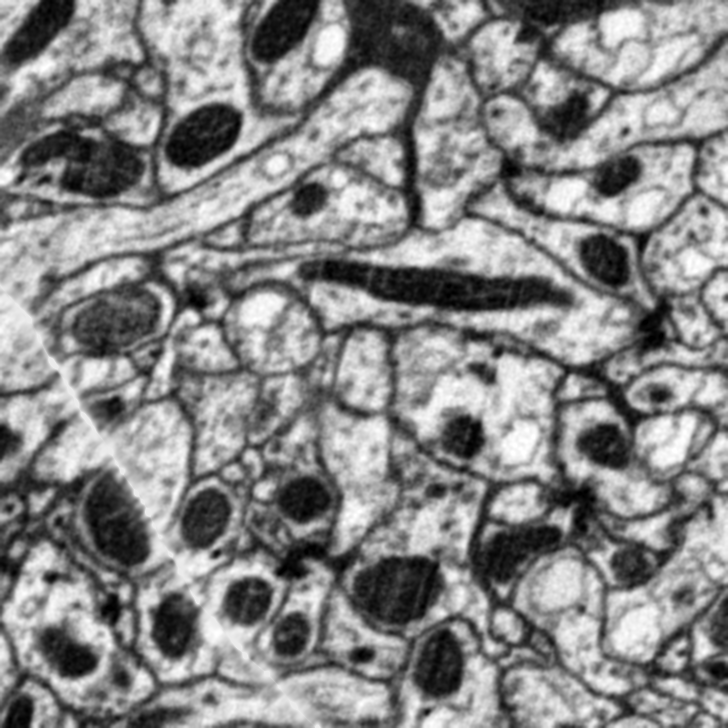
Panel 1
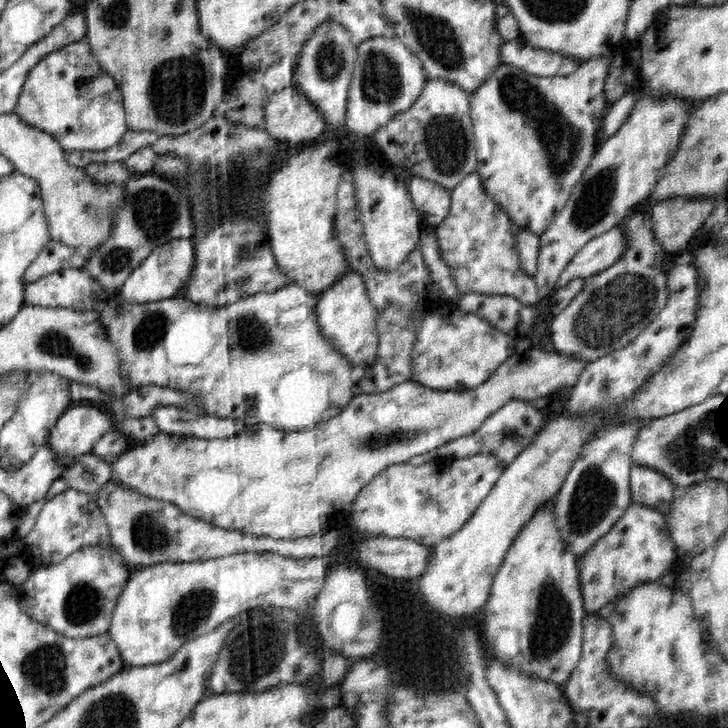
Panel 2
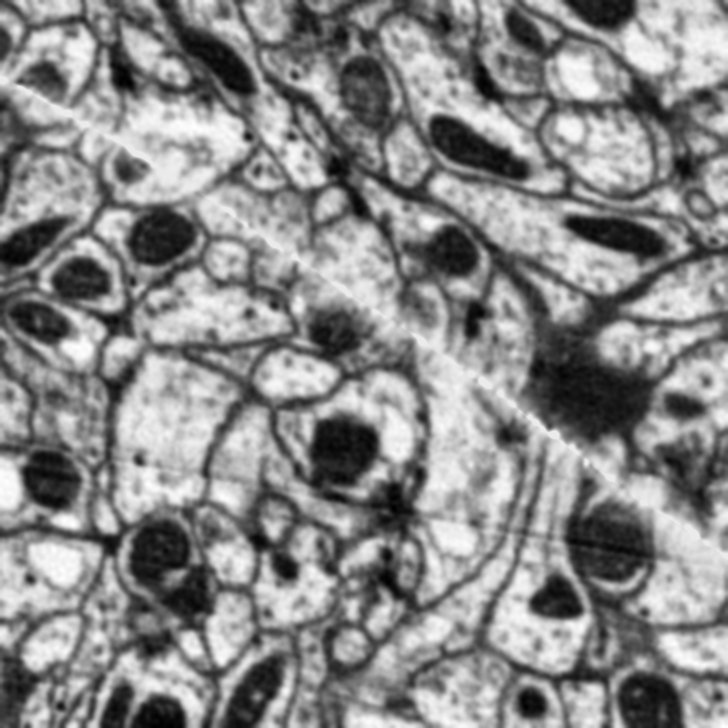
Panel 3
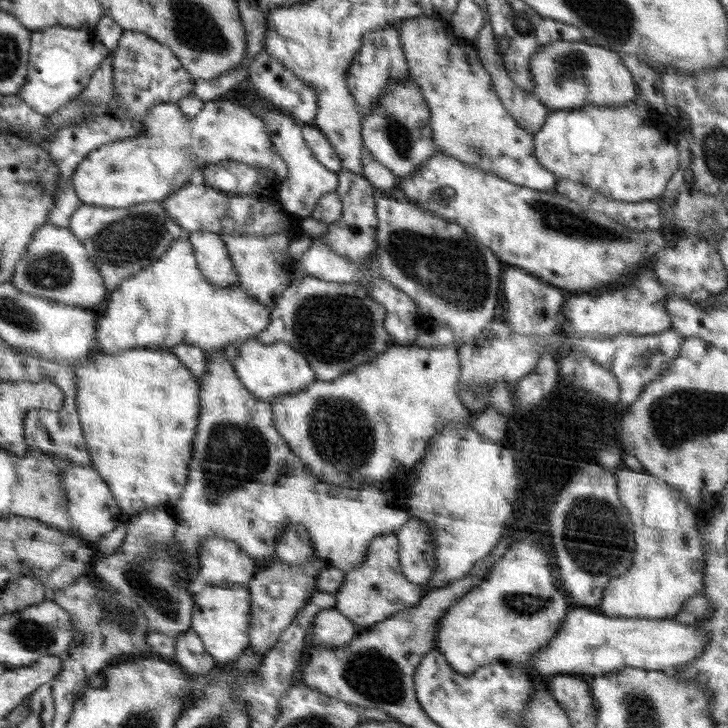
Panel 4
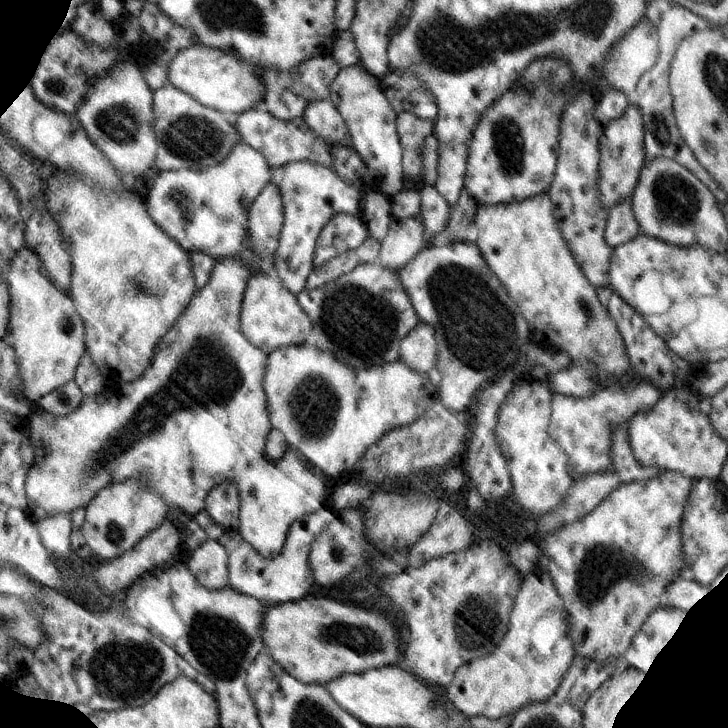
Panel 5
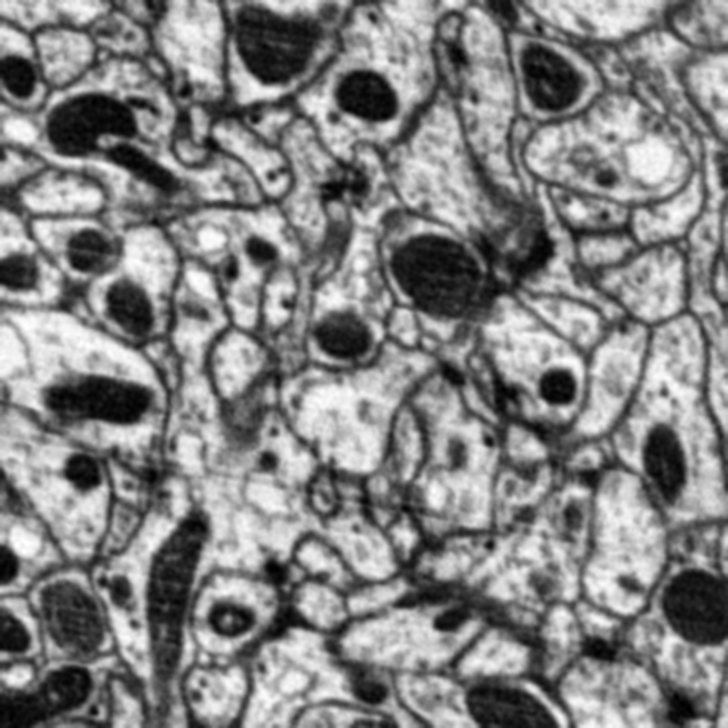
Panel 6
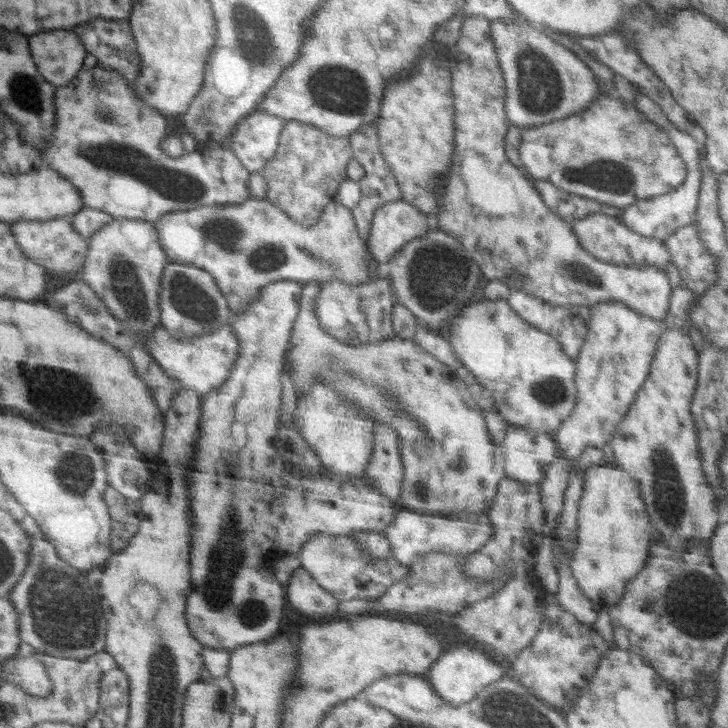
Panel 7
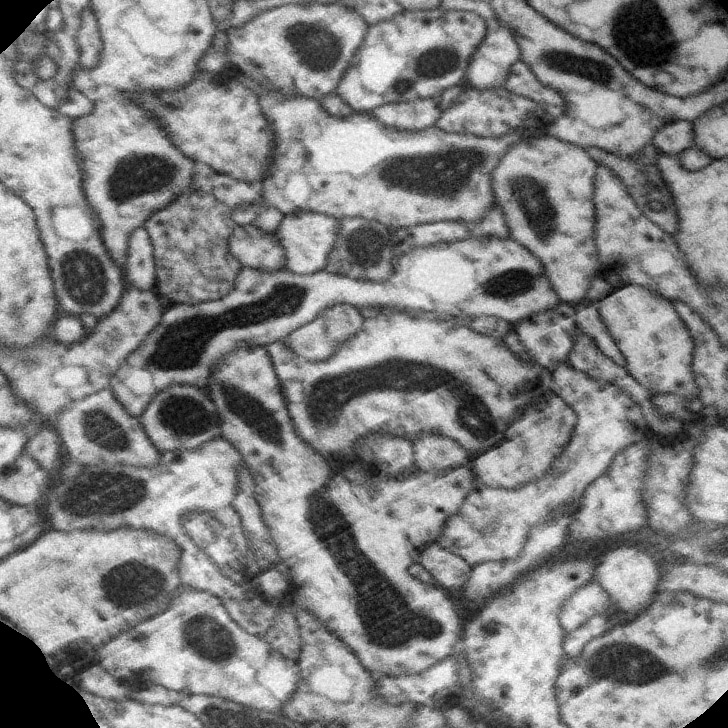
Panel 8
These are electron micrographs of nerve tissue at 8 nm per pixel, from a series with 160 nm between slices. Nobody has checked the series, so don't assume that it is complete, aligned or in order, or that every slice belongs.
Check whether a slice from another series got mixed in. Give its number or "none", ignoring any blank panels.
none

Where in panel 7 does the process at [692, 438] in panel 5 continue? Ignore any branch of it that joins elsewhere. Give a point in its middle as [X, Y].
[493, 209]

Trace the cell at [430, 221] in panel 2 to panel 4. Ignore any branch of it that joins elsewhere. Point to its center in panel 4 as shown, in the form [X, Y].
[215, 263]

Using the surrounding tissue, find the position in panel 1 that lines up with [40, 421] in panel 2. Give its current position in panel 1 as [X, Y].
[682, 417]

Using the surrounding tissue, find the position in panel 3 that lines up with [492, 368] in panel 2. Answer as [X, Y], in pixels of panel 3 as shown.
[393, 237]

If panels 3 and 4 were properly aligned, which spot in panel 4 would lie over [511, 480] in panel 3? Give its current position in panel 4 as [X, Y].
[504, 476]

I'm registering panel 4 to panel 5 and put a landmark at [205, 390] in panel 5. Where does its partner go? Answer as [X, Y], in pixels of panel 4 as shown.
[237, 463]

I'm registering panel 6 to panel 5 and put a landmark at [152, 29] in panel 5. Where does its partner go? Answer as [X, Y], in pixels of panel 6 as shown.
[17, 172]

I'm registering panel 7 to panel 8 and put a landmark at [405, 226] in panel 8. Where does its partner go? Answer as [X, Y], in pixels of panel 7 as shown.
[483, 283]

